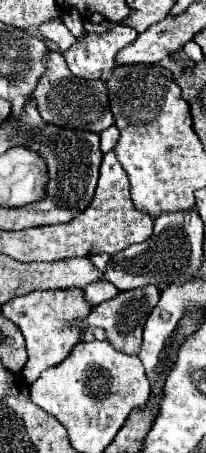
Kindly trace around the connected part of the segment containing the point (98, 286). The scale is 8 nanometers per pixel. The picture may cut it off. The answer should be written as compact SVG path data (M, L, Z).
M102 278L102 282L94 282L94 284L88 284L84 288L84 298L90 300L90 306L98 306L100 302L108 300L108 298L114 298L118 294L118 288L114 288L108 280Z

